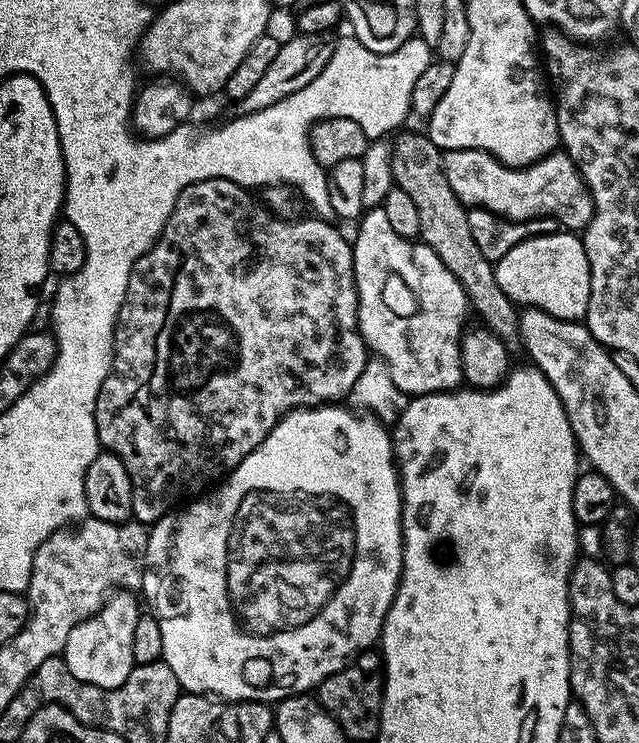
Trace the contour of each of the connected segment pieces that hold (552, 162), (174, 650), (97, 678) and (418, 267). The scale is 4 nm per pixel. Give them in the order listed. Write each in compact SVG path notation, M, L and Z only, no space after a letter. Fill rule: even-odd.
M463 148L443 153L446 182L468 208L485 208L507 220L553 216L561 229L583 233L594 212L592 195L578 166L562 150L525 168L512 168L489 152Z
M348 406L296 408L293 412L287 412L285 416L276 423L274 430L270 430L270 434L266 434L264 441L260 443L253 452L246 454L246 458L242 458L240 465L236 467L233 472L228 473L225 479L219 481L211 490L197 495L191 502L185 503L179 510L167 512L162 519L151 525L148 534L148 545L144 551L144 562L147 567L145 567L144 570L142 593L144 592L145 598L152 603L152 608L150 608L151 615L156 617L158 630L162 630L162 659L165 664L170 666L170 670L174 670L174 678L178 678L181 689L188 694L207 694L213 698L219 698L229 702L235 702L237 700L279 702L285 700L287 696L299 696L301 694L311 693L313 690L319 689L321 682L326 678L330 678L330 674L338 674L343 668L349 667L357 657L369 651L369 649L379 641L384 619L390 610L390 606L394 602L394 594L398 590L398 582L402 574L404 539L402 538L401 518L400 474L396 471L396 455L392 453L392 433L385 425L381 424L375 416L371 414L361 414L359 411L353 410Z
M128 590L113 591L94 615L70 630L62 659L70 674L80 682L99 688L120 688L122 682L126 682L134 667L134 626L138 626L138 618L142 615L142 608L132 596L135 595Z
M370 208L358 221L360 229L351 241L354 258L354 278L358 294L358 330L369 353L375 354L388 367L395 386L409 397L431 392L450 392L461 387L464 375L460 365L460 338L469 323L470 305L462 282L446 270L438 254L419 239L402 238L390 227L386 210Z

